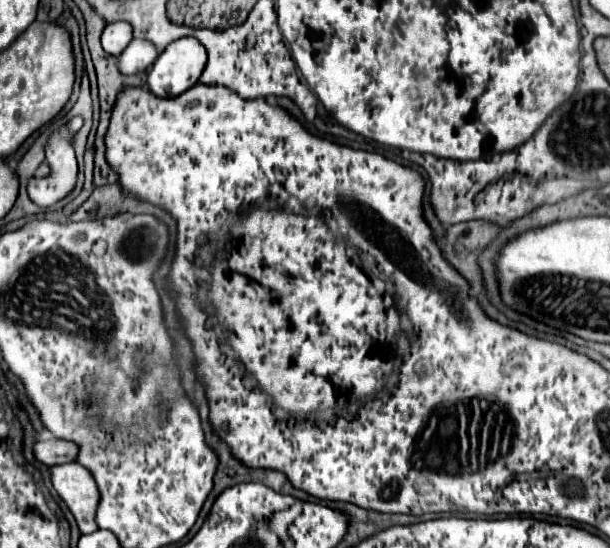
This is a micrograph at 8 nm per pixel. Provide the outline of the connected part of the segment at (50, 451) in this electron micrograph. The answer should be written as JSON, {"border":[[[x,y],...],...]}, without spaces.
{"border":[[[49,439],[49,441],[39,441],[35,445],[35,457],[45,463],[45,465],[61,465],[61,463],[71,463],[79,455],[79,447],[73,441],[63,441],[63,439]]]}

